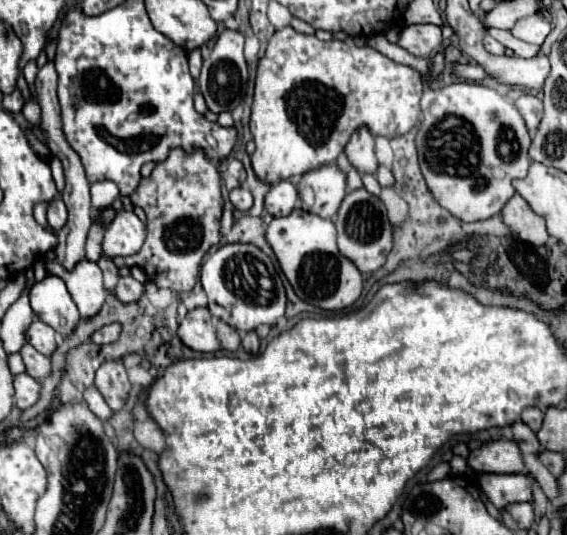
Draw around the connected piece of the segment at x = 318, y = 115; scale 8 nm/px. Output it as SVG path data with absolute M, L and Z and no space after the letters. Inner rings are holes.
M291 26L277 30L271 36L265 56L259 60L257 68L255 98L249 122L257 146L251 156L255 176L265 184L275 184L295 174L315 170L315 166L331 164L343 152L351 134L359 126L367 126L373 136L397 138L407 134L419 122L421 92L423 82L413 68L397 64L369 46L357 48L353 42L345 40L323 42L315 36L299 34Z

